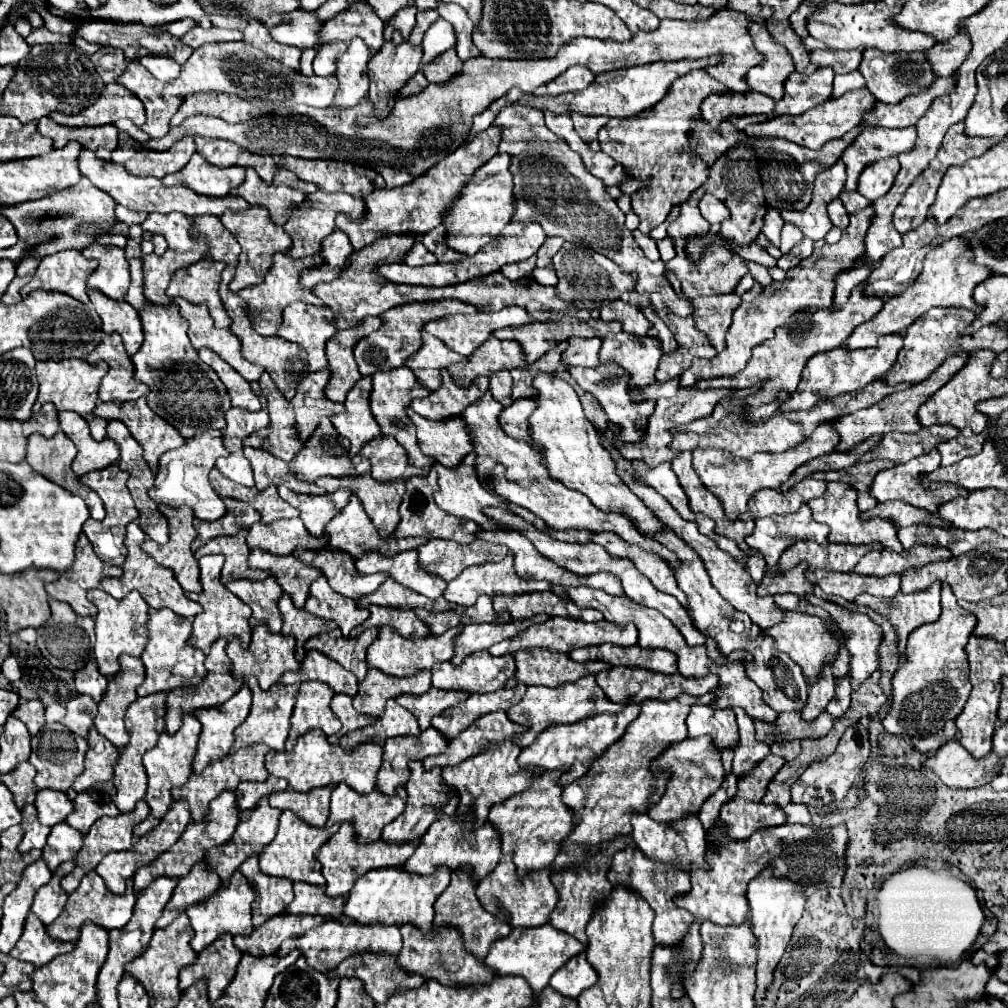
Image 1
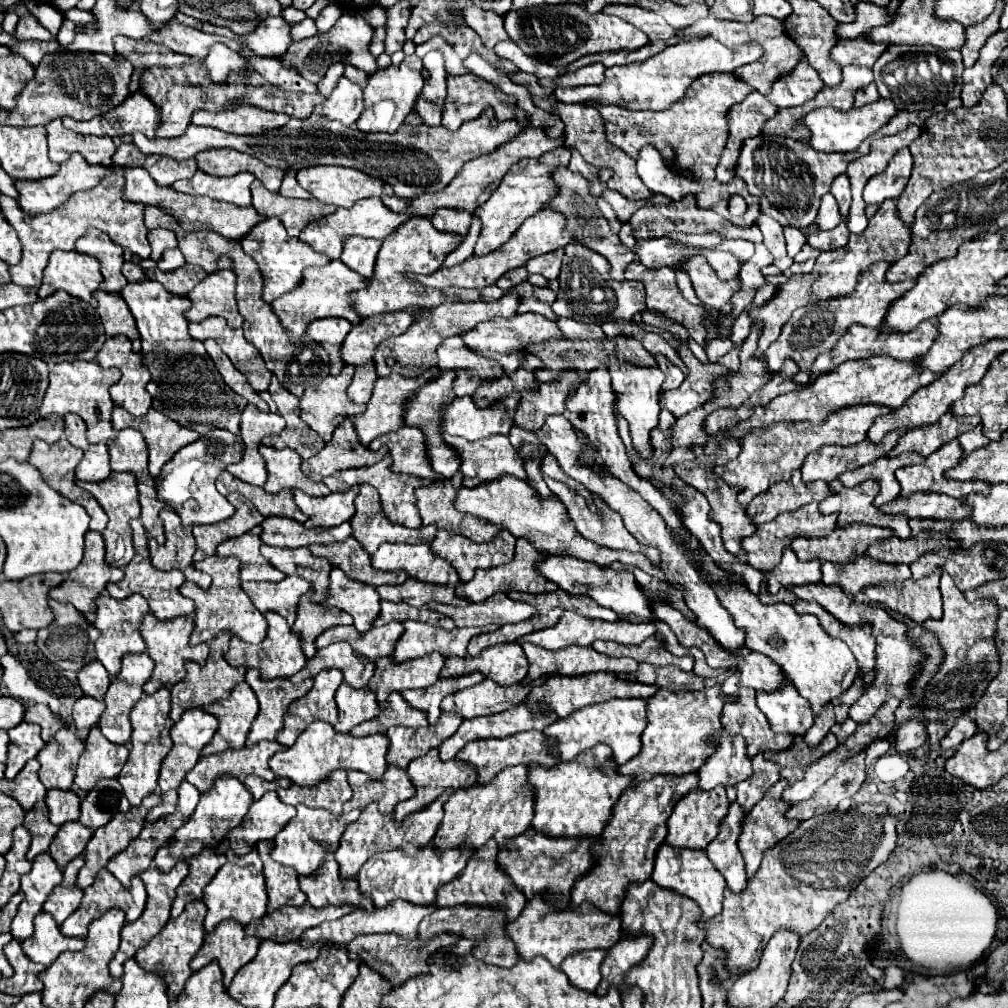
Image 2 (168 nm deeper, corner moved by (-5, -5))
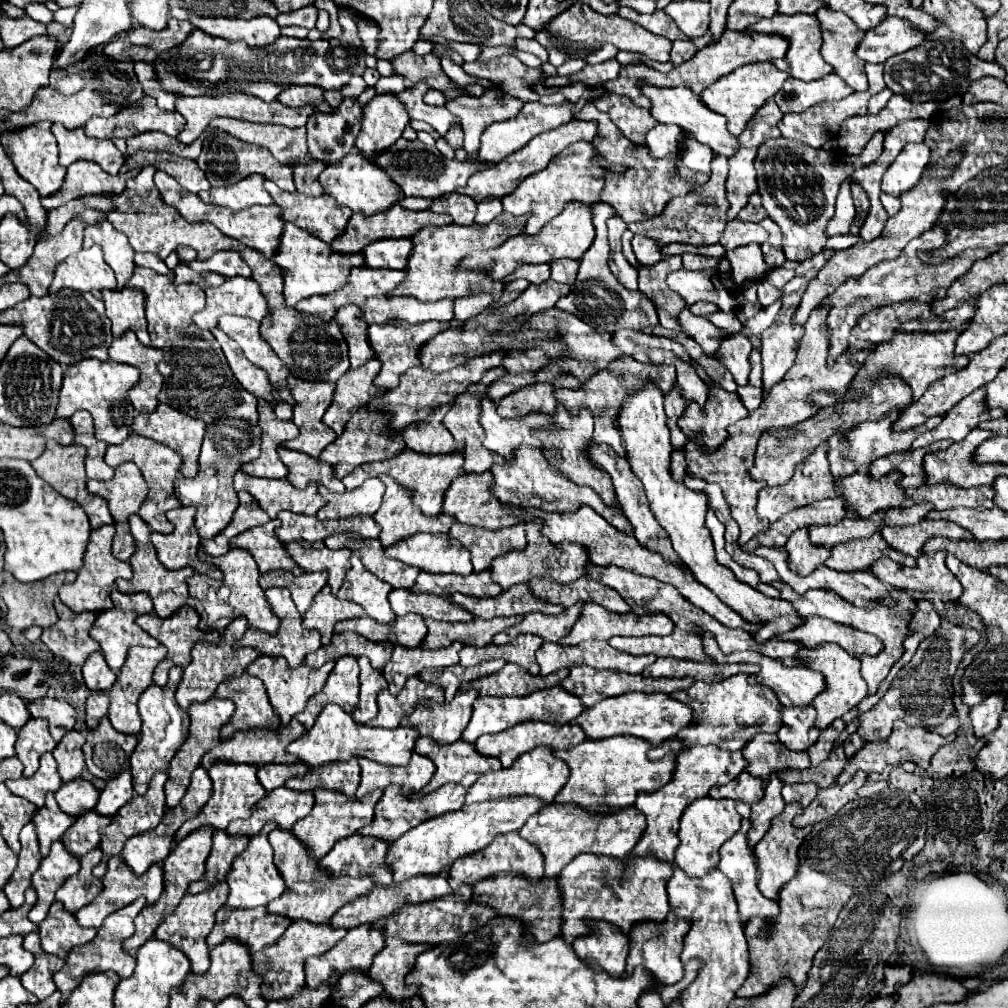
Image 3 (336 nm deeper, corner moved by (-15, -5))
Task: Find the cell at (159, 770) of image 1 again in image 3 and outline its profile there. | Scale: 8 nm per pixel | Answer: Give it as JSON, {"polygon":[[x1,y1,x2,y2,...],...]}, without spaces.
{"polygon":[[211,698,211,700,203,702,203,704,191,704,189,706,189,716,191,716,189,736,187,736,185,744,179,748,179,752,173,756,173,760,169,764,169,770,167,770,167,774,169,774,169,780,165,784,167,808,177,808,181,804,181,798,185,796,191,772,199,766,203,754,207,750,211,750,221,740,221,728,227,724,227,720,233,714,233,710,235,710,235,706,233,706,231,700,217,700,217,698]]}

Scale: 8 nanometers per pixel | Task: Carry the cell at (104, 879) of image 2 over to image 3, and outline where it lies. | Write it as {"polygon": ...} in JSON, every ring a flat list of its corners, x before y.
{"polygon":[[115,856,115,858,109,860,107,874,103,876,103,892,101,892,89,906,81,908,81,912,77,914,77,920,79,920,79,924,85,926,85,928,99,928,99,926,103,924,103,920,105,920,111,912,115,912,115,910,119,910,119,908,131,904,131,902,137,900,139,896,143,896,143,898,147,900,147,904,155,904,155,900,159,900,161,892,163,892,163,870,161,870,159,864,151,866,143,876,135,876,135,874,127,868,127,864,123,864,123,860,121,860,119,856]]}

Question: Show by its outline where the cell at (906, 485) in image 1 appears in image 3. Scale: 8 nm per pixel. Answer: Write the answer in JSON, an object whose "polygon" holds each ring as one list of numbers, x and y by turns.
{"polygon":[[971,430,965,440,961,442,953,442,947,450,943,452,935,452,935,454,927,454,923,460,923,472,925,472,925,480,927,484,941,484,941,482,949,482,953,486,959,488,973,488,973,486,983,486,983,484,993,484,995,478,1003,476,1003,464,973,464,971,462,971,454,975,452,975,448,983,442,991,438,991,432,985,430]]}

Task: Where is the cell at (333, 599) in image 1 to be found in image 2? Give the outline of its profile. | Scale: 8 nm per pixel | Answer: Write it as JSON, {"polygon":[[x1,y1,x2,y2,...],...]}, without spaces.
{"polygon":[[333,568,331,572,331,590,325,606,339,606,341,610,349,612,355,620,355,628,359,632,367,632,373,628,375,618,379,616,379,594,375,586,349,580,341,568]]}

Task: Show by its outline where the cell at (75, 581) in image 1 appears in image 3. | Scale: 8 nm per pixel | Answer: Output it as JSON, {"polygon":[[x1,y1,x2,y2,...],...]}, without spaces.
{"polygon":[[101,526,97,530,91,530,91,538,89,538,89,546,87,546,87,554,85,554,85,564,83,568,77,572,77,580,73,584,65,584,59,590,59,598,73,610,73,612,85,612,85,610,93,610,93,612,103,612,107,608,111,608,111,592,117,588,115,580,117,578,125,578,131,580,133,572,131,566,127,562,121,562,117,558,113,558,111,554,111,544,113,544,113,536,115,536,115,528,113,526]]}

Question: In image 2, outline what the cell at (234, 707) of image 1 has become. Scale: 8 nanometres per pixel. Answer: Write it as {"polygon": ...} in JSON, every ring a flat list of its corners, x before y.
{"polygon":[[239,682,229,698,217,700,213,704,203,706,205,712,211,712,219,720,219,728,211,742,203,748,203,756,223,752,229,748,243,748,251,722,255,720,259,712,259,704,255,698,255,692,247,682]]}

